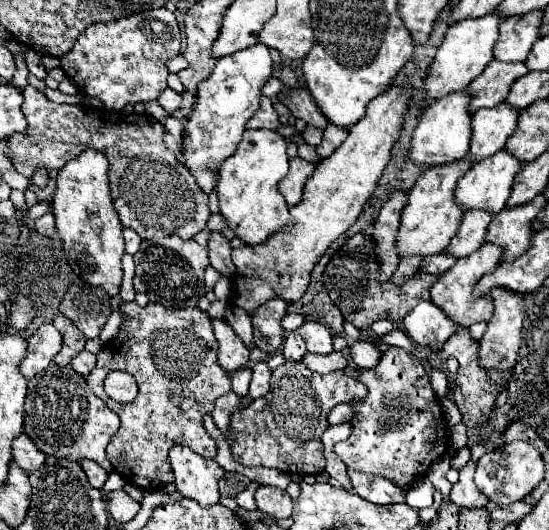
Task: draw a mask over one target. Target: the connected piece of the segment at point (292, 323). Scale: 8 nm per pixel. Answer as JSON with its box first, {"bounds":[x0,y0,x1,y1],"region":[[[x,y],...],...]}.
{"bounds":[281,313,305,333],"region":[[[287,313],[281,323],[283,323],[285,333],[291,333],[291,331],[297,331],[303,325],[303,321],[305,321],[305,315],[301,315],[301,313]]]}

